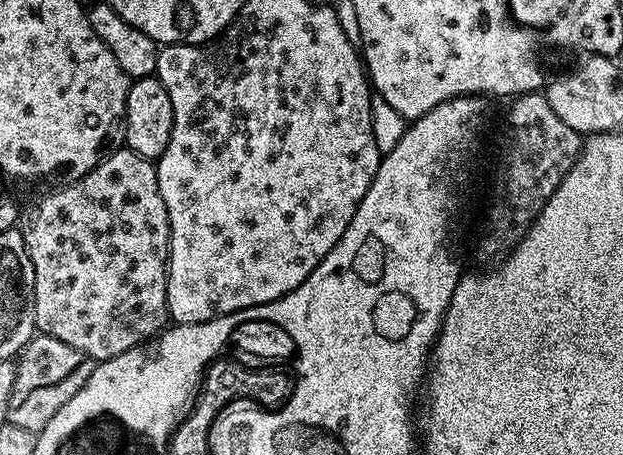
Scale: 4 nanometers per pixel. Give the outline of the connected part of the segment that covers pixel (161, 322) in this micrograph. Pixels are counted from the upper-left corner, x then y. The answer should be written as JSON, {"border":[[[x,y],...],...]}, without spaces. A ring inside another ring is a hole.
{"border":[[[126,148],[116,149],[108,153],[103,161],[87,174],[76,177],[72,186],[63,186],[52,194],[47,194],[31,211],[21,218],[21,229],[25,248],[29,252],[29,260],[33,264],[35,277],[35,329],[39,334],[48,334],[53,340],[61,340],[61,344],[69,344],[69,348],[77,348],[92,360],[112,358],[129,348],[138,346],[158,335],[168,325],[167,312],[167,260],[171,248],[171,225],[165,208],[165,200],[161,200],[159,172],[156,163],[149,158],[142,158],[137,152]]]}

